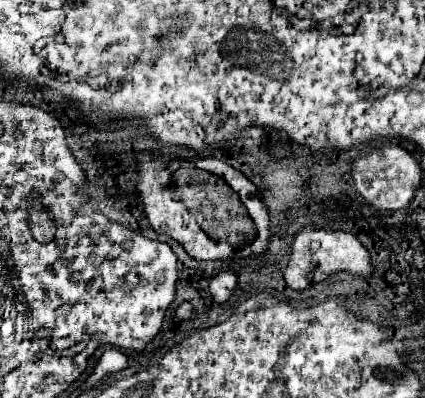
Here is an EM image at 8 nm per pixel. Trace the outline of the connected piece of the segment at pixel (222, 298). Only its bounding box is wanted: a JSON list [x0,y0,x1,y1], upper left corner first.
[209,272,237,304]

